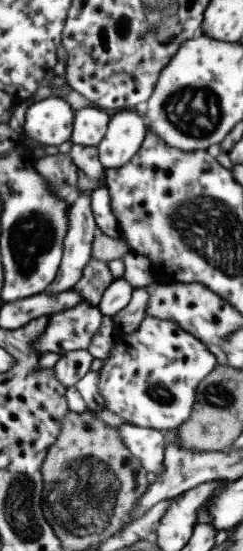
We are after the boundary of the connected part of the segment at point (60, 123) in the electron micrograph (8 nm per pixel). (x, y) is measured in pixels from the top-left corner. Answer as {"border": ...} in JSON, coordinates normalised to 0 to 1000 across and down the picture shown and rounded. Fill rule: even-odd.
{"border":[[[206,174],[115,194],[86,234],[165,263],[230,265],[292,256],[309,201],[267,176]]]}

